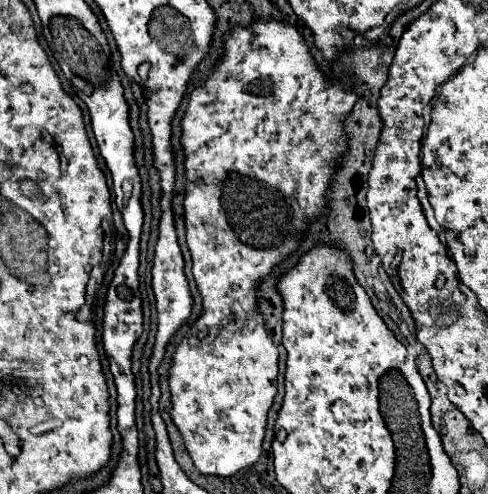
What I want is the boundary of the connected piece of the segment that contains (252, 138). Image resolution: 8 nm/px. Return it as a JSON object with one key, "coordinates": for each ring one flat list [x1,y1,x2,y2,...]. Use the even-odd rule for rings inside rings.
{"coordinates":[[269,20,269,22,255,22,247,28,237,28,233,30,233,34,227,36,225,40,225,56,223,60,217,64,215,72,209,74,207,82,193,90,189,96,189,108,183,116,183,148,185,148,185,168,187,168,187,184,185,184,185,226,187,226,187,246,191,250,191,258,193,258,193,276,197,282,197,288,203,296,203,314,199,316,199,320,195,324,191,324,191,330,185,334,185,338,181,340,181,344,175,350,173,356,173,366,169,370,169,388,171,388,171,402,173,402,173,422,177,424,183,440,185,440,185,448,195,464,195,468,201,474,215,474,215,476,233,476,235,472,251,466,253,462,257,462,257,458,261,456,261,444,263,444,263,436,265,436,265,426,267,426,267,412,273,404,273,396,277,394,277,348,273,346,269,334,263,328,263,320,257,314,257,304,255,304,255,282,261,280,263,276,267,276,271,272,271,268,281,262,283,258,287,258,289,254,293,254,297,250,297,240,299,236,305,232,307,220,315,218,325,206,325,192,329,186,329,178,333,174,335,164,339,162,341,154,347,148,347,138,341,132,341,118,345,118,345,114,353,108,357,94,345,86,331,84,323,78,323,74,317,70,317,66,313,64,313,58,309,54,309,48,305,46,301,34,297,32,297,28,289,26,289,24,281,24,277,20],[293,200,297,200,299,210,293,210]]}

